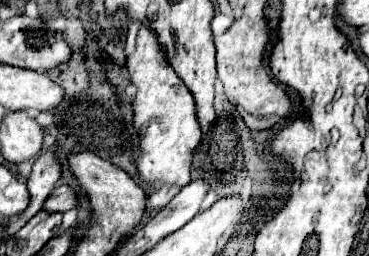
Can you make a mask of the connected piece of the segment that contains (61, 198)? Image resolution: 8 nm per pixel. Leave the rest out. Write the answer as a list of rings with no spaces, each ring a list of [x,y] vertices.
[[[61,184],[59,188],[55,188],[49,194],[49,198],[45,200],[45,204],[43,204],[43,208],[47,208],[51,214],[53,212],[61,212],[63,214],[63,212],[67,212],[67,210],[71,210],[75,206],[77,206],[77,196],[75,196],[73,188],[65,186],[65,184]]]

